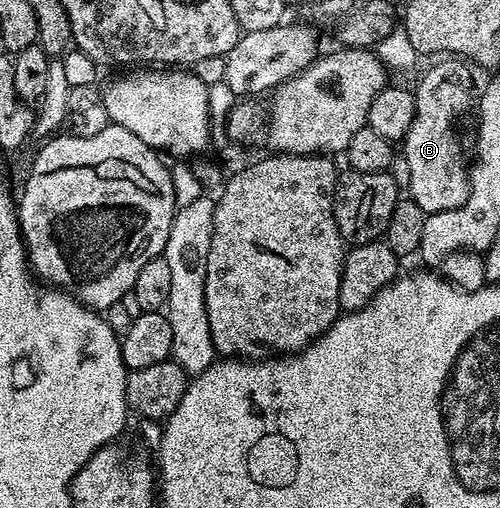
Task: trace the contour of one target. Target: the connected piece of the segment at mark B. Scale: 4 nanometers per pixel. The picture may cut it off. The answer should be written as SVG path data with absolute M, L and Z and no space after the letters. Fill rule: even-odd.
M449 60L453 61L435 62L415 84L415 119L411 119L411 127L403 142L405 169L409 172L407 193L427 215L455 211L455 207L463 207L463 203L467 203L469 194L469 169L467 161L465 165L465 153L461 150L456 129L457 120L475 101L473 77L464 60Z

